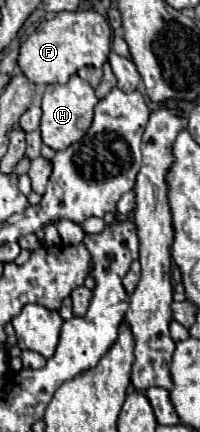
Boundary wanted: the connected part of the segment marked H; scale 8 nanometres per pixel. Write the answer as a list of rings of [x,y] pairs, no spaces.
[[[72,75],[66,85],[58,85],[58,83],[48,85],[42,97],[42,125],[40,125],[42,143],[52,147],[54,151],[62,151],[72,143],[78,143],[92,125],[96,103],[98,103],[98,97],[92,85],[80,79],[78,75]]]

